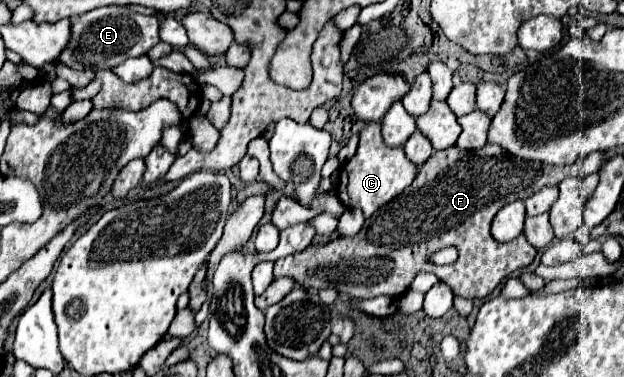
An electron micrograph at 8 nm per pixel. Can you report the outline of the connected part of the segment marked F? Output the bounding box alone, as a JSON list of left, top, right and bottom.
[274,142,604,298]

